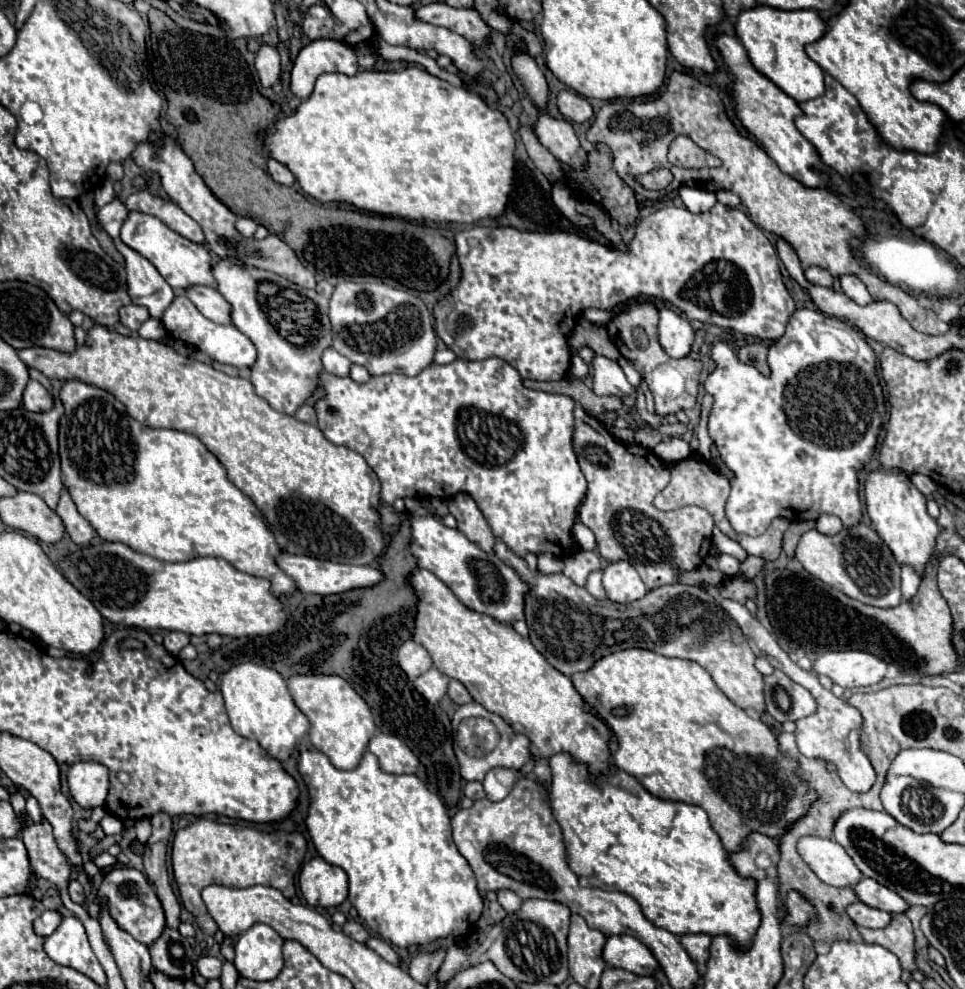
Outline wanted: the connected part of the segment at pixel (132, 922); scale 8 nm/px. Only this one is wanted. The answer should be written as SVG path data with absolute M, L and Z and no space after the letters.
M119 867L119 869L109 871L103 877L103 883L101 883L101 887L97 891L97 897L87 907L87 913L93 919L99 919L101 899L107 901L107 903L103 903L103 907L107 905L107 913L115 919L115 923L123 931L127 931L129 935L133 935L135 941L151 945L163 933L163 929L165 929L165 915L163 915L161 901L157 899L153 885L147 881L147 877L141 871L129 869L129 867Z

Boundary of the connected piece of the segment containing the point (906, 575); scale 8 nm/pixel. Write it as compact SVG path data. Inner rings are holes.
M903 565L903 571L901 571L901 591L903 591L903 599L905 601L913 599L913 595L919 589L919 583L921 583L921 579L915 575L915 571L909 565Z

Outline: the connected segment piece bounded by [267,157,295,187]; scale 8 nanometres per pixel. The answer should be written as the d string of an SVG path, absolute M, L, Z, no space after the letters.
M269 157L269 161L267 161L267 167L269 167L269 173L271 173L271 177L277 181L277 183L281 183L281 185L293 185L293 181L295 181L295 177L293 177L293 173L283 165L283 163L279 163L279 161L275 161L273 157Z

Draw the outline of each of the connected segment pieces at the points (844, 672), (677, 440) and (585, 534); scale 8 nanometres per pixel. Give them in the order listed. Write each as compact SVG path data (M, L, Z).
M829 651L813 661L815 675L827 675L841 687L875 685L885 677L887 663L863 651Z
M673 437L673 439L669 439L669 441L661 441L653 451L655 451L655 455L657 455L661 461L665 461L665 463L669 463L669 465L673 465L673 463L677 463L677 461L683 461L685 457L691 455L689 443L683 441L681 437Z
M581 521L575 523L575 527L573 527L573 537L575 537L575 541L577 541L577 545L579 545L581 549L593 551L593 549L597 547L597 541L595 541L593 531L591 531L589 527L585 527Z

